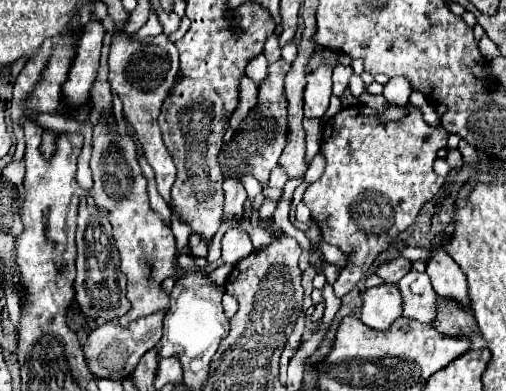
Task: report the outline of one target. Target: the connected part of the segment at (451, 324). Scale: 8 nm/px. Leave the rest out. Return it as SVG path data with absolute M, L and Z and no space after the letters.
M438 297L436 319L430 323L430 327L440 331L442 335L452 335L452 337L470 337L480 333L478 323L474 315L468 311L468 307L448 297Z

